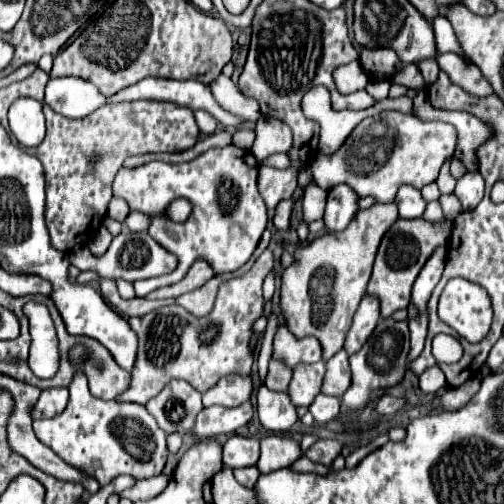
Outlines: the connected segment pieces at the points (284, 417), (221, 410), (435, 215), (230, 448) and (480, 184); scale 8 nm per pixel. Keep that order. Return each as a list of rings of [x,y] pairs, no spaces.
[[[262,385],[258,391],[258,417],[260,423],[270,431],[288,431],[298,421],[290,395],[270,391],[266,385]]]
[[[250,401],[238,407],[222,407],[222,405],[204,407],[196,419],[192,433],[196,435],[196,439],[228,435],[238,427],[244,427],[252,419],[252,415],[254,415],[254,409]]]
[[[430,201],[430,203],[426,205],[424,219],[428,219],[428,221],[440,221],[440,219],[444,219],[444,215],[442,215],[442,207],[440,207],[438,201]]]
[[[234,435],[224,443],[224,465],[230,469],[238,469],[238,467],[252,467],[258,463],[258,455],[260,455],[260,441],[256,437],[240,437]]]
[[[468,171],[456,183],[454,195],[460,199],[464,209],[474,209],[484,197],[485,183],[478,171]]]

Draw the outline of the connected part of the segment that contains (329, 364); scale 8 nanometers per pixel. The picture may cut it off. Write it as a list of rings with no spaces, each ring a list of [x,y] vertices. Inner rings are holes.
[[[342,349],[334,357],[326,361],[326,375],[324,375],[324,395],[332,397],[342,397],[346,389],[352,383],[350,375],[350,365],[348,365],[348,353]]]

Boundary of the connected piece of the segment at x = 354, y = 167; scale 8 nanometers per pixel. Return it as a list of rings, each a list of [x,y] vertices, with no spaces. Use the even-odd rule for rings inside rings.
[[[384,111],[378,117],[364,119],[348,137],[346,145],[334,155],[318,153],[310,163],[312,179],[322,189],[332,189],[340,183],[350,185],[360,197],[374,197],[378,203],[390,203],[400,185],[410,183],[422,189],[434,183],[440,167],[454,155],[456,131],[448,123],[422,123],[414,115],[400,111]]]

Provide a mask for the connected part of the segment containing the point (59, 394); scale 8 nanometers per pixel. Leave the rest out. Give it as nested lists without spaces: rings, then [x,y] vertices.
[[[54,387],[54,389],[44,389],[34,411],[32,419],[44,419],[44,417],[56,417],[66,409],[68,403],[68,389],[66,387]]]

